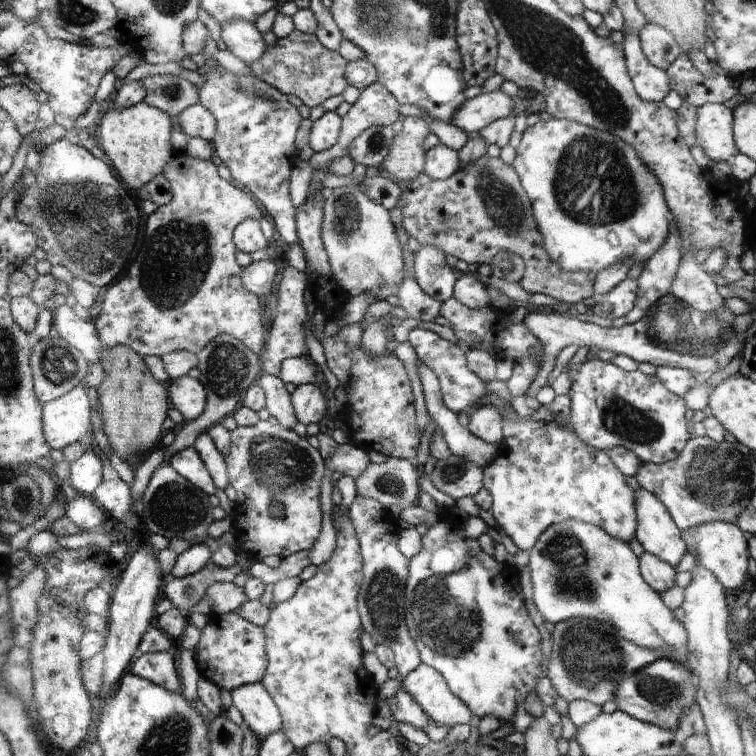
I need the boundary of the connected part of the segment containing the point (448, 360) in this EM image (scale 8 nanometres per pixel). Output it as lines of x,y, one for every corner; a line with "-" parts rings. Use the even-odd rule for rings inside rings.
414,328
410,330
408,340
414,347
416,354
428,368
434,370
441,386
441,393
444,404
448,410
452,410
457,415
466,410
466,408
476,408
482,400
490,400
490,405
496,408
496,412
504,414
504,404
506,399
498,396
497,393
488,390
488,383
482,382
467,365
465,352
456,344
441,338
440,335
424,328
-
500,400
500,406
498,406

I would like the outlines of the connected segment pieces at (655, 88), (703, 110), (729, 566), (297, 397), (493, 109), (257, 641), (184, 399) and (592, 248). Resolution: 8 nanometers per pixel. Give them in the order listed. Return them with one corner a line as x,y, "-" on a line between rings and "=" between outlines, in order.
624,22
622,32
624,34
622,48
625,52
625,60
628,62
629,75
633,79
636,91
642,100
662,102
671,90
668,75
662,69
656,68
648,62
642,52
638,34
634,36
634,34
626,32
626,22
=
706,103
697,108
696,143
704,150
710,160
730,162
737,150
736,137
733,135
733,110
724,103
=
716,520
700,527
693,528
692,531
683,533
683,539
689,545
689,551
694,554
697,564
710,569
714,576
725,585
728,590
738,590
748,578
748,547
742,528
735,522
722,522
=
312,383
297,386
292,394
292,401
297,420
302,424
318,424
326,412
327,402
324,402
318,386
=
500,89
495,92
481,93
467,99
464,106
451,117
452,126
458,126
469,136
480,132
488,124
506,116
513,115
514,99
=
236,612
212,616
202,628
200,640
194,650
199,675
215,684
219,689
226,688
230,692
244,684
262,682
269,666
268,637
265,635
265,629
252,624
245,617
238,616
=
189,375
170,381
170,396
173,405
185,418
185,422
196,420
204,412
207,394
203,384
=
553,117
528,125
515,149
512,165
533,202
545,250
566,272
597,273
624,260
645,262
669,238
672,216
661,181
622,137

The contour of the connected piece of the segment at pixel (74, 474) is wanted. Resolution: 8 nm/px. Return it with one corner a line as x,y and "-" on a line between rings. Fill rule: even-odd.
90,452
71,465
70,483
84,496
93,496
104,482
102,460

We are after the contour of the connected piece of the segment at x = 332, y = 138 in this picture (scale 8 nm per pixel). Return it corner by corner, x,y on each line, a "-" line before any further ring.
326,111
312,123
309,134
310,148
322,152
332,148
338,142
342,132
342,117
337,111

